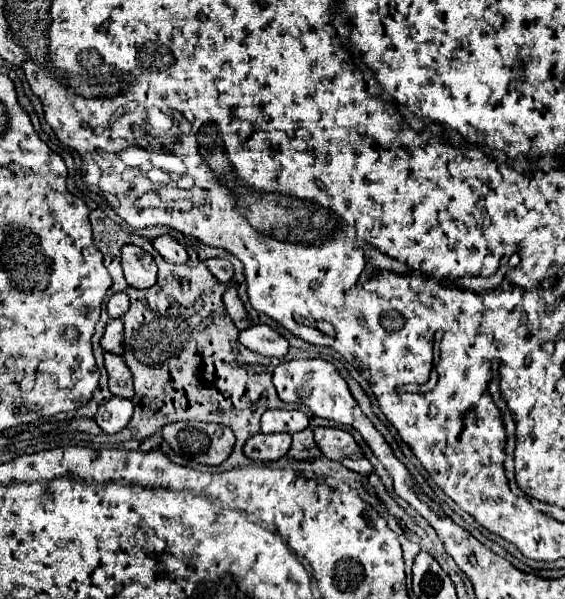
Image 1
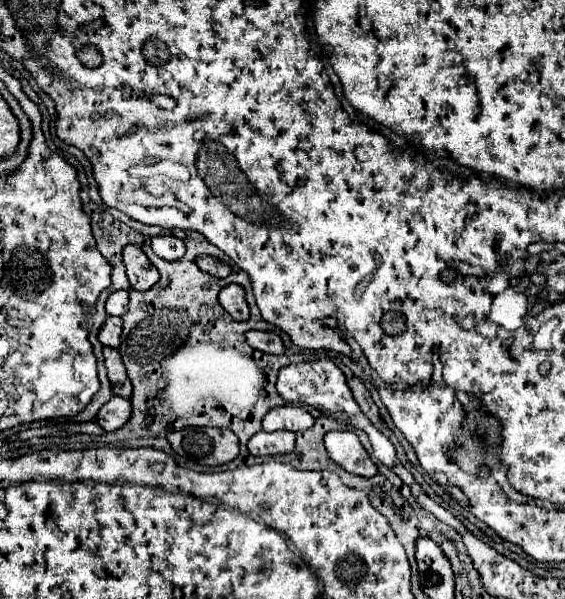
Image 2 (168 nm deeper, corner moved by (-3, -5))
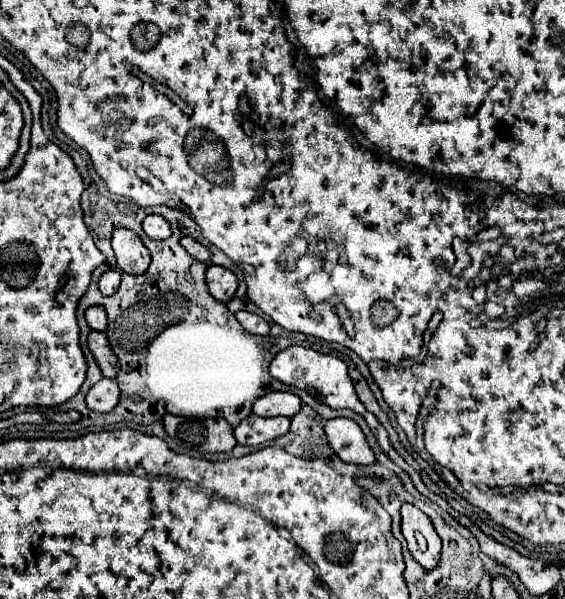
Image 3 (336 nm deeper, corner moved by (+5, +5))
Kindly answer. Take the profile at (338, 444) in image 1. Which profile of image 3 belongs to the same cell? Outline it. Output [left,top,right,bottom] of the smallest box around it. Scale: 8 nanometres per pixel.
[324,418,374,464]

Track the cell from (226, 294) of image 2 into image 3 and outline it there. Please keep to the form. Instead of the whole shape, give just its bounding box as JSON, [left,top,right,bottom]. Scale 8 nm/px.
[206,264,238,302]

